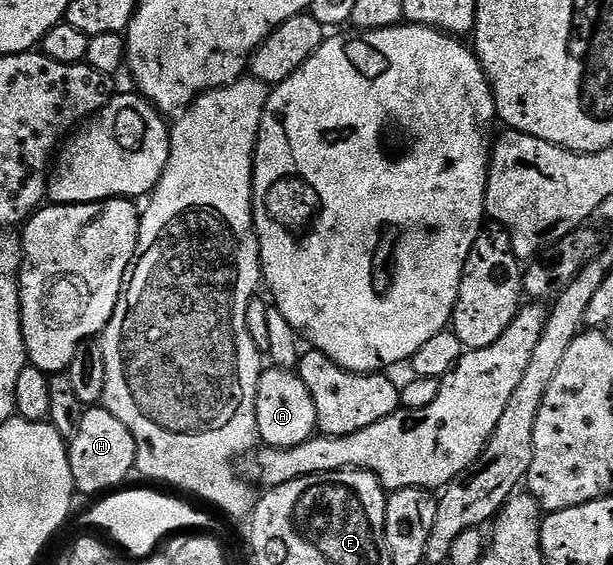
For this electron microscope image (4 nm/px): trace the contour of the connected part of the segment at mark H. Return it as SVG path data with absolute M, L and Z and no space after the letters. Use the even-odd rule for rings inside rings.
M104 405L85 410L75 437L68 440L68 449L74 485L81 495L101 497L120 488L124 484L121 482L129 474L132 476L137 466L137 446L135 437L131 437L131 429Z

